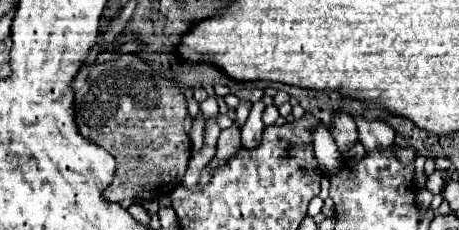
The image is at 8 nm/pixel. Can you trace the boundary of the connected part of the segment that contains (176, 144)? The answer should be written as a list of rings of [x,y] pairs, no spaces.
[[[107,51],[107,55],[101,55],[93,65],[83,67],[73,79],[71,87],[75,93],[75,123],[79,133],[85,139],[107,149],[117,161],[115,179],[103,191],[103,199],[161,199],[183,181],[191,159],[191,141],[187,131],[183,129],[183,121],[187,117],[187,99],[177,83],[163,79],[135,55],[113,55],[111,51]]]

